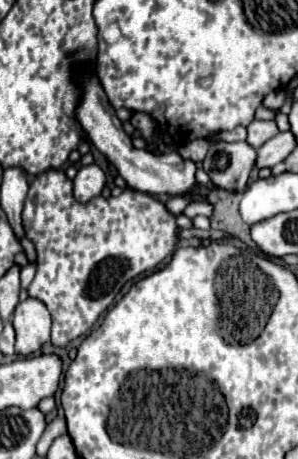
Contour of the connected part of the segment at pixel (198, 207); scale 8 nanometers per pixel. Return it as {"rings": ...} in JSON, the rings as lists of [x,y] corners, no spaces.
{"rings":[[[197,201],[189,204],[183,211],[183,214],[191,219],[198,215],[207,217],[207,215],[211,215],[211,205],[207,205],[206,202]]]}

